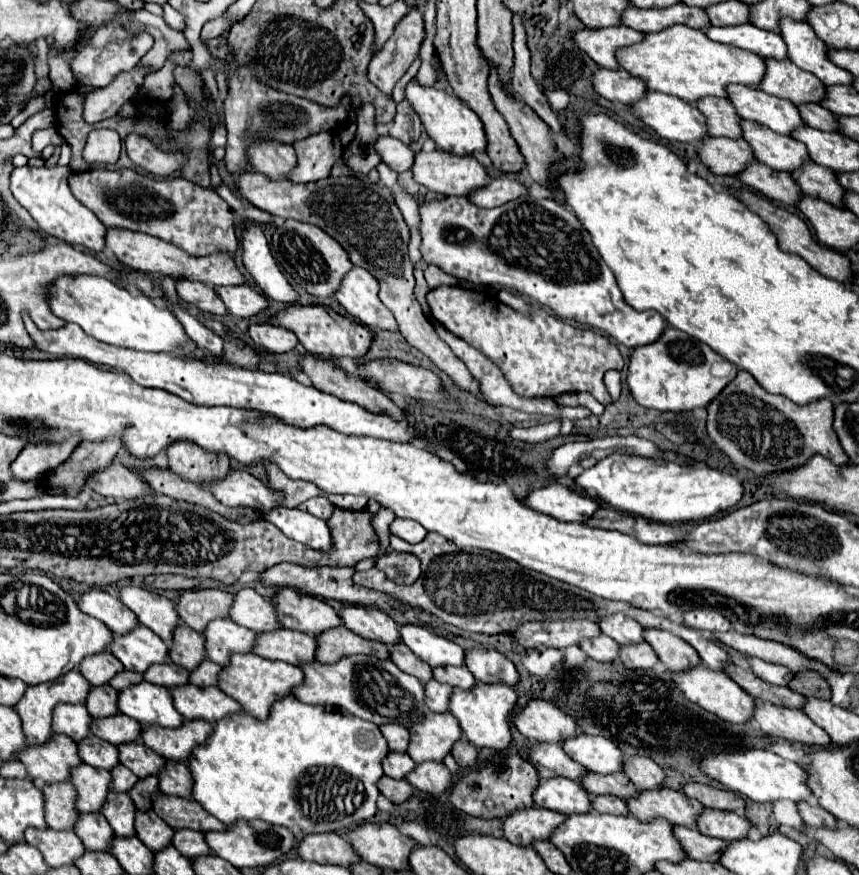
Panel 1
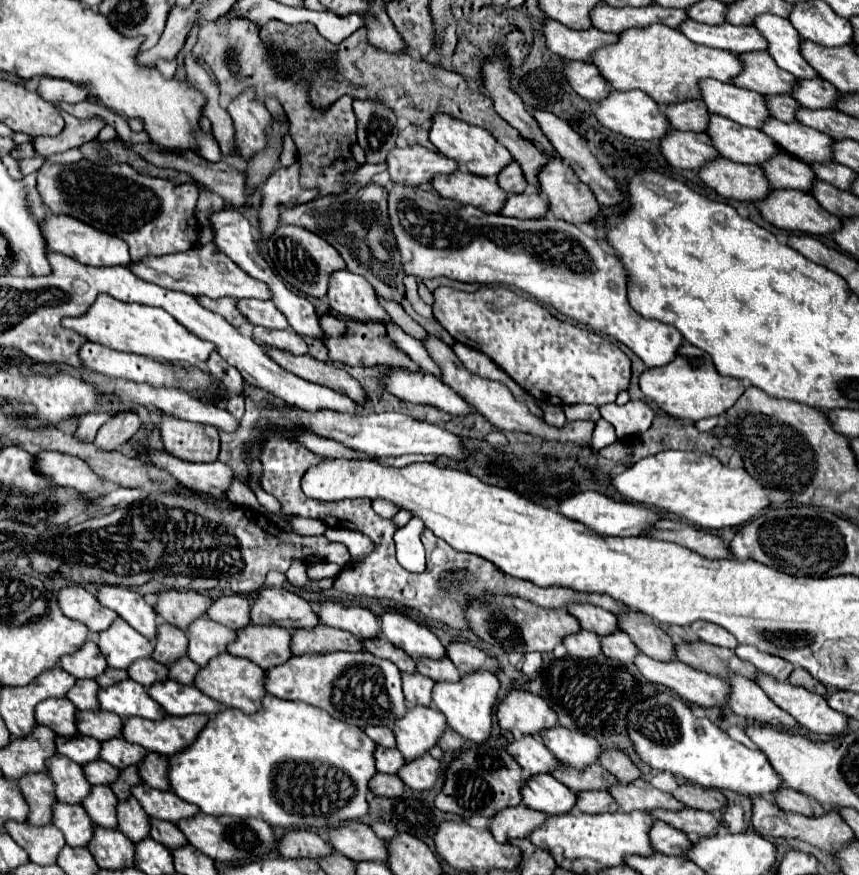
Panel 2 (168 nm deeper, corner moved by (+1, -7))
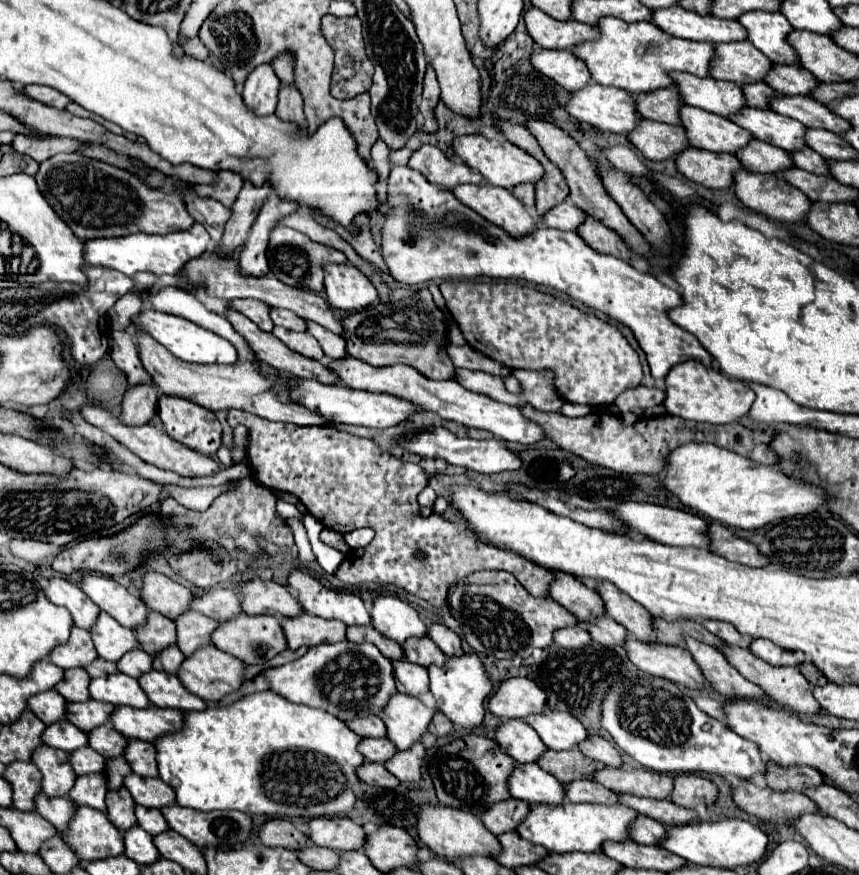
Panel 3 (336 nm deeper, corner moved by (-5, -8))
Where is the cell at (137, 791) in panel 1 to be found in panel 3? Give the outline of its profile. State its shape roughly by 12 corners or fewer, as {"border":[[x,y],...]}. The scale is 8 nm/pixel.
{"border":[[126,758],[106,762],[108,790],[124,786],[124,778],[132,774]]}

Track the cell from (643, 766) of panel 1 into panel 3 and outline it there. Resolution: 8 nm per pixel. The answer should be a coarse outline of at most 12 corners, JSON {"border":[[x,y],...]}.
{"border":[[588,736],[580,744],[584,756],[610,768],[624,768],[624,760],[608,740]]}

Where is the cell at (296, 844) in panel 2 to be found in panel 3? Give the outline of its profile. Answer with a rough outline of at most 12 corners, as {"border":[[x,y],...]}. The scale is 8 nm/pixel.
{"border":[[268,820],[260,840],[270,848],[302,850],[310,838],[290,820]]}

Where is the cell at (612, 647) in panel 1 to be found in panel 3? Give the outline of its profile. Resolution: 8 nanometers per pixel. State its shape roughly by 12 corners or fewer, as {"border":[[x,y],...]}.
{"border":[[586,628],[558,630],[554,642],[562,648],[586,648],[592,644]]}

